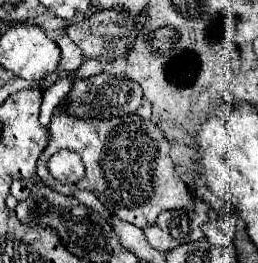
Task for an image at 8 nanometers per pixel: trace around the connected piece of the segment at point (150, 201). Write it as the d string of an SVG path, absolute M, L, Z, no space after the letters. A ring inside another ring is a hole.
M60 107L52 113L48 131L52 141L42 151L36 173L42 183L54 191L72 195L78 189L86 189L94 193L104 205L110 205L110 211L114 201L114 215L122 221L134 223L140 229L152 225L156 217L166 209L194 209L194 197L186 181L176 173L176 165L170 159L170 141L166 139L164 131L152 121L146 121L136 113L116 119L76 119ZM60 149L70 149L82 157L86 175L78 183L62 185L50 175L46 163Z

